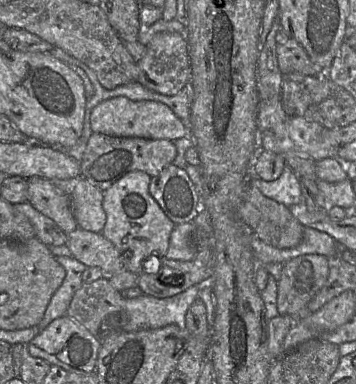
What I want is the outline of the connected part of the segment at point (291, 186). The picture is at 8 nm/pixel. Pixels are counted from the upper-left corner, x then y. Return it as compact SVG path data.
M287 165L278 179L274 181L264 181L257 178L256 185L263 195L288 208L302 202L299 178Z

